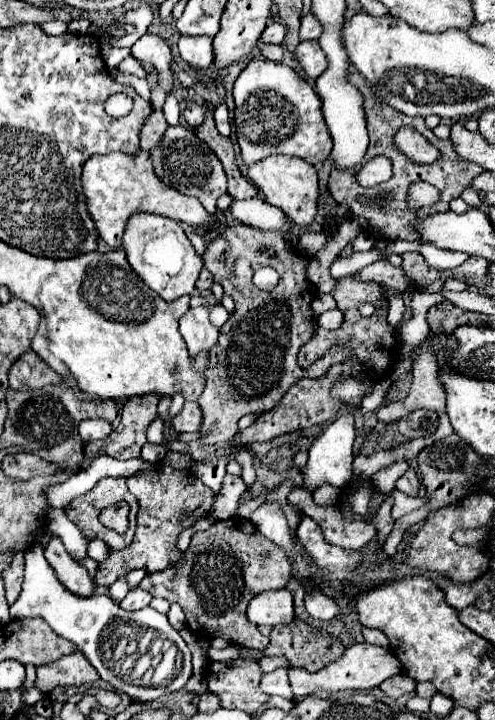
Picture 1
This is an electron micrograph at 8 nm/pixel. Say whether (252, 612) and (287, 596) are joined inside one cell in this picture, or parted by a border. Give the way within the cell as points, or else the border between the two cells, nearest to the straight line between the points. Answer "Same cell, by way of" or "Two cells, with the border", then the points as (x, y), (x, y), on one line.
Same cell, by way of (270, 603)

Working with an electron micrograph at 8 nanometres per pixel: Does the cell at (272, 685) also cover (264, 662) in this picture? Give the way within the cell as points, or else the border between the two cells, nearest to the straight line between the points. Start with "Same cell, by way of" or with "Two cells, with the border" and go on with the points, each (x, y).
Two cells, with the border (264, 674), (270, 673), (271, 671), (275, 671), (275, 669), (278, 669), (279, 667), (288, 668)

